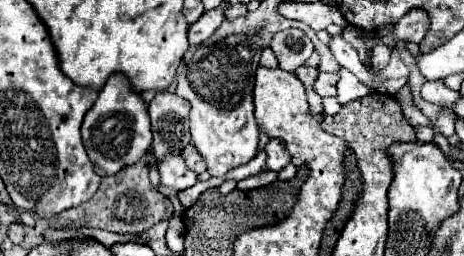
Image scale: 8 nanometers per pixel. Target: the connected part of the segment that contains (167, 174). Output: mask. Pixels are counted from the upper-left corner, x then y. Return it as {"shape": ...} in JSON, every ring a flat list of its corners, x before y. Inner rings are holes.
{"shape":[[167,156,163,162,159,162,159,176,161,184,173,190,191,188,197,182,197,174,185,166,181,156]]}

